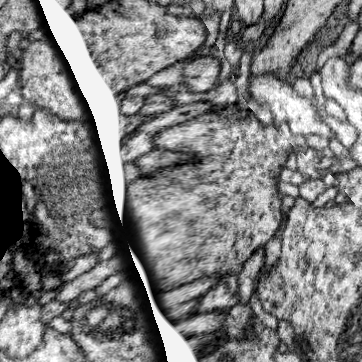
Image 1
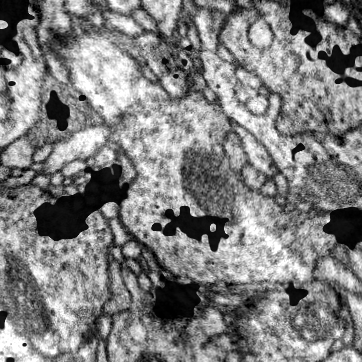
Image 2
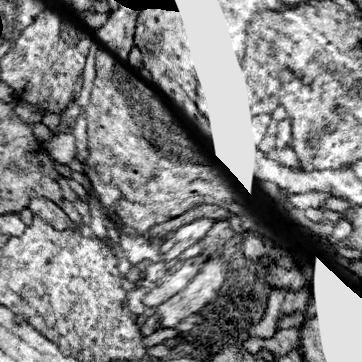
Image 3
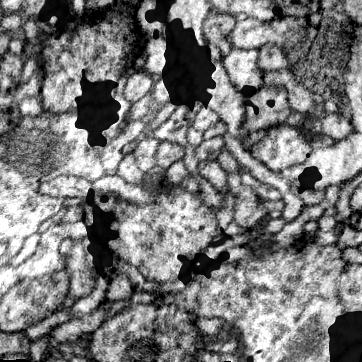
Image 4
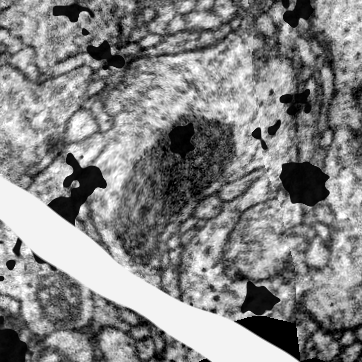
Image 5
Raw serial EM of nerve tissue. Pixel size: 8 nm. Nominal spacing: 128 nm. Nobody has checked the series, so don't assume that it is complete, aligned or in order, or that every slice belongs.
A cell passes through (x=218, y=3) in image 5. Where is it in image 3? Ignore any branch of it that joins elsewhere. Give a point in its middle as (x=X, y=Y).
(x=216, y=236)

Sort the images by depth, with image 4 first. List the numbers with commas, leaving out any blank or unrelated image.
4, 1, 2, 3, 5

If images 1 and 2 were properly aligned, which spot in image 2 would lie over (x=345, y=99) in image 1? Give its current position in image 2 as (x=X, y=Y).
(x=44, y=130)

